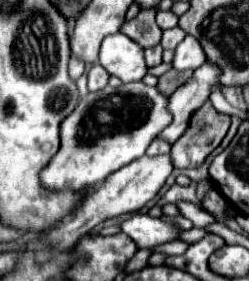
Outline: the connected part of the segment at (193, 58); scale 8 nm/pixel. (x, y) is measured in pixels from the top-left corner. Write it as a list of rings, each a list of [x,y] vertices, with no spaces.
[[[187,35],[175,49],[173,57],[173,69],[177,71],[187,71],[187,69],[197,69],[205,63],[205,53],[201,45],[197,43],[195,37]]]

